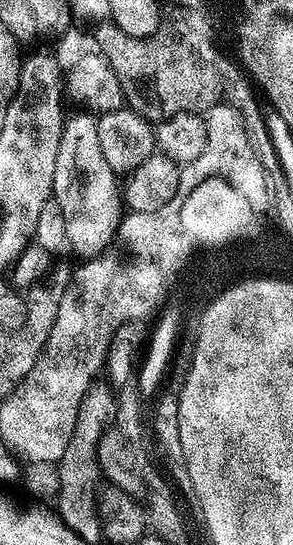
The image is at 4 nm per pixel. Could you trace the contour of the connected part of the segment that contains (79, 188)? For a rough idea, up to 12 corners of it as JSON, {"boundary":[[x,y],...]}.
{"boundary":[[69,114],[52,201],[72,253],[106,250],[123,217],[97,118]]}

